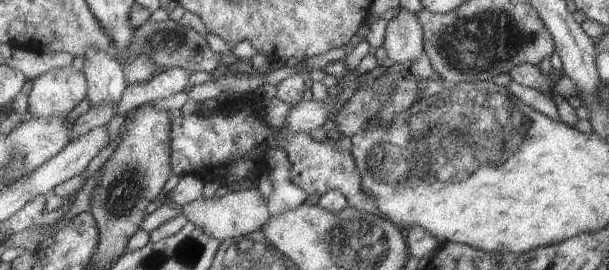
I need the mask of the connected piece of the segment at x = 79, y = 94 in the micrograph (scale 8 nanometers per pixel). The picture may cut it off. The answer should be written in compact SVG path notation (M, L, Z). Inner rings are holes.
M68 66L38 76L28 96L29 112L39 118L66 115L88 96L84 69Z

